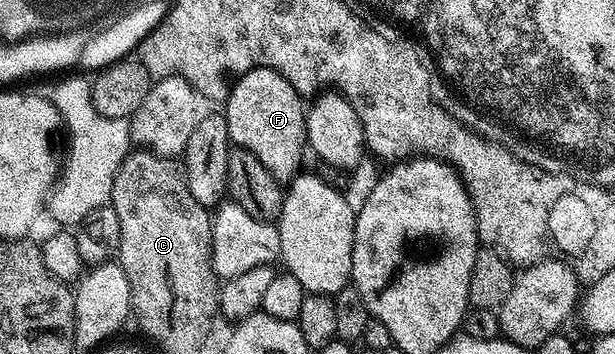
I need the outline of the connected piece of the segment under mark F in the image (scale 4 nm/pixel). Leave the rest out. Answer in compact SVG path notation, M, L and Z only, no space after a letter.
M262 66L238 75L227 93L225 117L227 137L238 149L253 152L281 184L290 184L300 173L307 144L307 116L304 99L276 70Z

